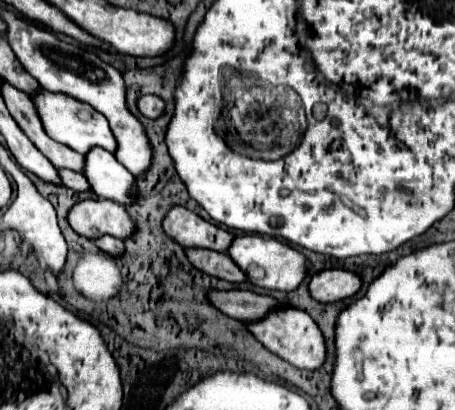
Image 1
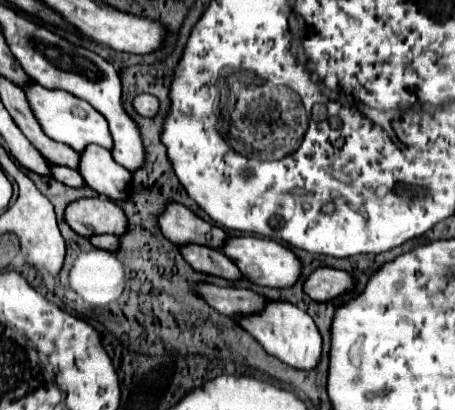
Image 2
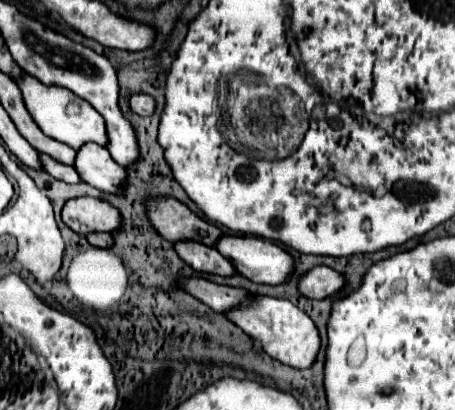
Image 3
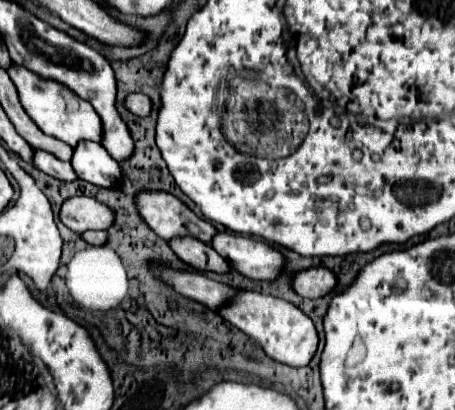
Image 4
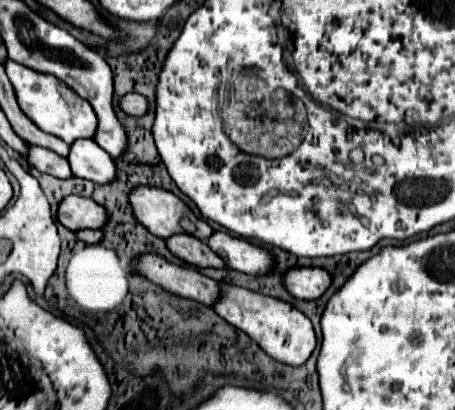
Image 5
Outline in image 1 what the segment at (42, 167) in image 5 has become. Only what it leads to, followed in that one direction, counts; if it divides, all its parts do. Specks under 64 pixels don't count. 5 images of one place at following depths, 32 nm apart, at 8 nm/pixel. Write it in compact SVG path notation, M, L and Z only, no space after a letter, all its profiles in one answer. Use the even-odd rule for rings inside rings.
M58 168L58 176L60 176L64 186L68 186L76 192L84 192L84 190L90 188L90 184L84 180L84 176L80 172L74 172L74 170L68 170L68 168Z

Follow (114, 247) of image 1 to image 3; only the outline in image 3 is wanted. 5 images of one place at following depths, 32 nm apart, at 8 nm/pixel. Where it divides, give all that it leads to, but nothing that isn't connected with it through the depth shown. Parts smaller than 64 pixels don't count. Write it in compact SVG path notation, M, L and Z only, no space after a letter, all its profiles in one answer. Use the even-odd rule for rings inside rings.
M88 232L86 234L86 240L92 246L100 246L100 248L106 248L106 246L112 244L112 236L108 232Z

